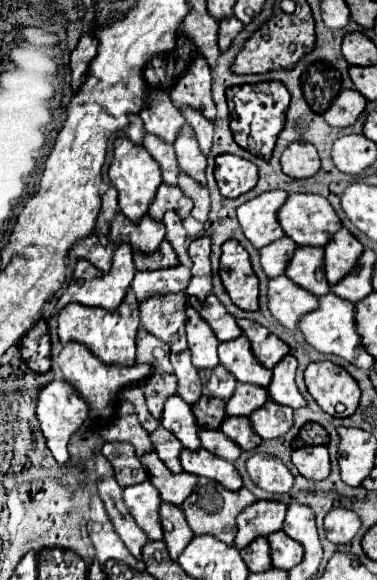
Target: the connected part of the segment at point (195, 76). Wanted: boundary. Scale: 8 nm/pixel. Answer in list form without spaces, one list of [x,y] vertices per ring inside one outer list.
[[[197,56],[185,74],[169,88],[169,96],[177,108],[189,104],[203,112],[207,118],[215,118],[215,102],[211,98],[211,74],[203,56]]]

